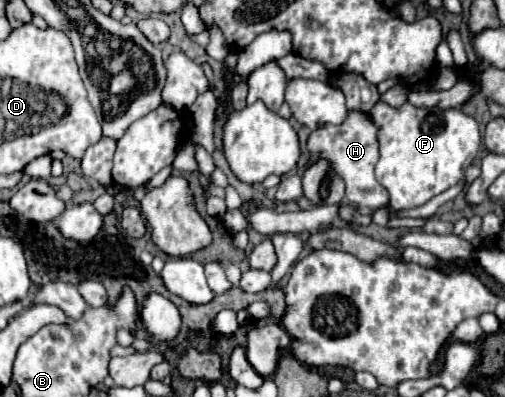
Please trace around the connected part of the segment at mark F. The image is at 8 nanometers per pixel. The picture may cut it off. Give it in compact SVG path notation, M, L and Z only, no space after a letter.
M378 101L372 107L370 115L374 117L376 125L380 127L380 131L378 131L380 161L376 165L376 179L390 193L390 205L394 209L420 207L426 201L430 201L434 195L456 185L464 177L464 171L474 161L474 157L480 149L480 143L482 143L478 123L460 109L414 107L412 103L404 103L402 107L390 107L390 105L380 105L380 101Z

